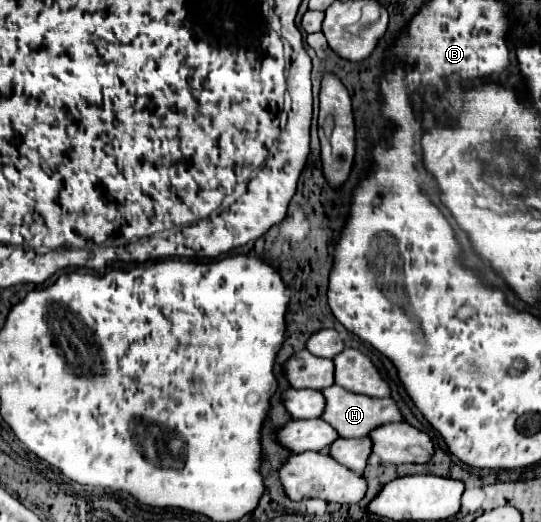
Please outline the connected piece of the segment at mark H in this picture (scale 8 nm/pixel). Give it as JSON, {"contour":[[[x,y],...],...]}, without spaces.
{"contour":[[[332,385],[328,389],[322,391],[324,397],[328,397],[328,409],[324,411],[324,421],[328,421],[338,433],[344,438],[364,438],[370,435],[370,431],[374,431],[380,425],[386,423],[396,423],[396,421],[404,421],[404,415],[400,413],[400,407],[394,399],[374,399],[368,395],[358,395],[352,393],[340,385]]]}

